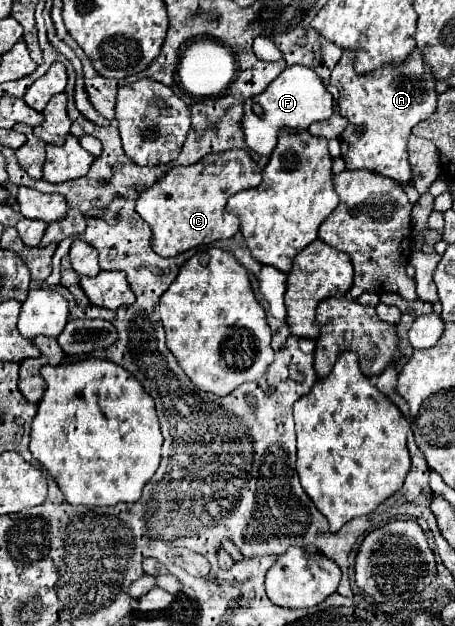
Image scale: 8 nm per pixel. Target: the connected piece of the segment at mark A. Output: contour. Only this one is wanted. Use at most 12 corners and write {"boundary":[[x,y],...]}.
{"boundary":[[420,50],[356,74],[342,54],[348,170],[410,180],[406,140],[436,106]]}

